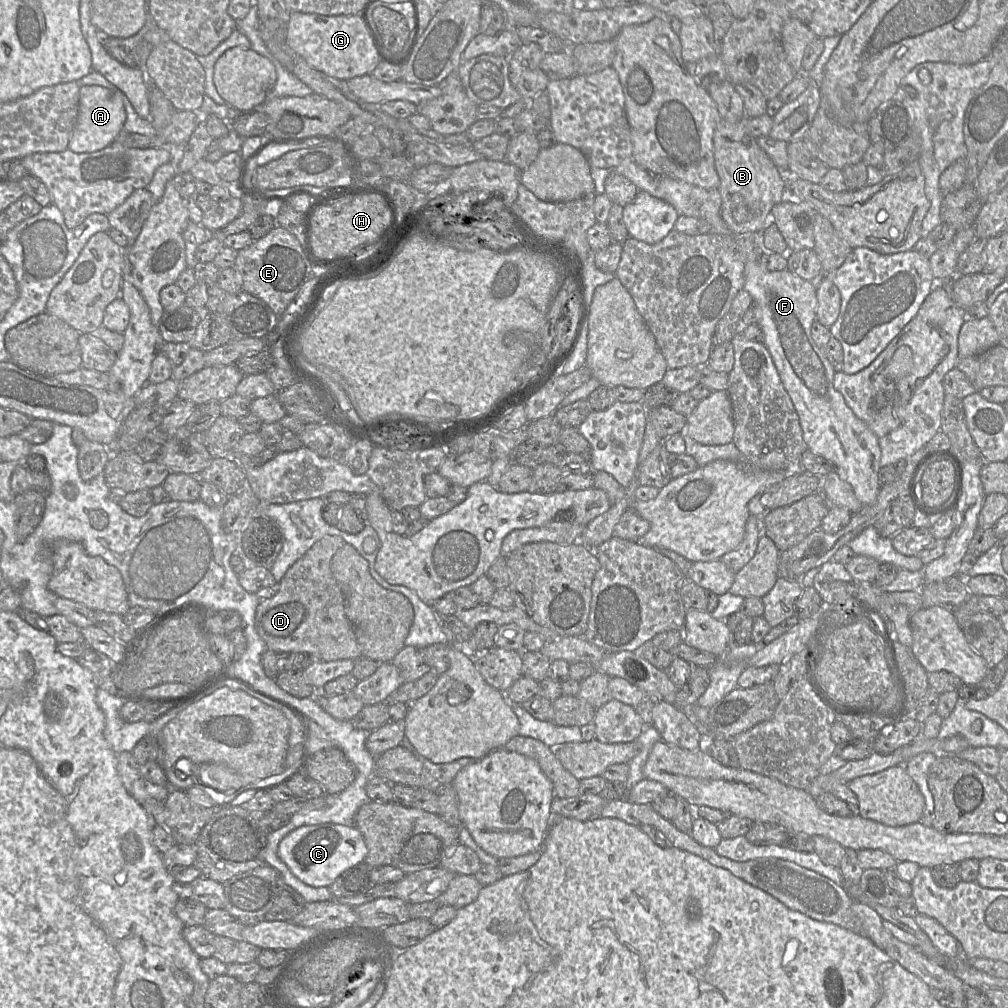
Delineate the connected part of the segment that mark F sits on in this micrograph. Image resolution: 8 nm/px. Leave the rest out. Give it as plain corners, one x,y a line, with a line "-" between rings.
757,250
756,252
748,253
745,261
745,270
744,270
744,277
745,282
743,286
743,290
747,291
753,298
753,304
755,305
755,314
757,324
760,326
763,334
764,334
764,344
769,350
775,367
778,371
778,374
782,380
782,383
788,392
792,403
796,409
796,412
799,417
800,425
803,432
803,439
806,444
806,448
811,450
813,453
818,454
825,458
832,466
832,470
834,470
840,479
850,484
853,488
855,496
857,499
862,503
863,506
871,505
875,502
878,493
881,490
881,485
879,482
879,471
880,471
880,459
881,459
881,449
879,445
879,441
877,436
870,430
870,428
860,420
854,412
848,407
845,402
844,397
842,394
837,391
834,387
834,375
835,370
832,367
831,363
827,360
824,356
822,350
816,345
811,337
811,326
813,322
816,320
816,311
817,311
817,297
816,297
816,288
815,285
820,284
821,277
824,273
820,273
820,275
814,278
812,281
804,280
801,277
797,276
796,274
790,272
789,270
780,270
780,271
769,271
767,270
761,263
760,257
758,257

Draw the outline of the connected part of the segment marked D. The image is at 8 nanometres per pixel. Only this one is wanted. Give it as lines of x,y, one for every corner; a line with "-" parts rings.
323,536
288,568
278,592
259,602
255,629
267,649
277,654
306,652
316,661
325,662
362,657
354,628
345,614
344,594
330,567
334,554
344,544
341,536

